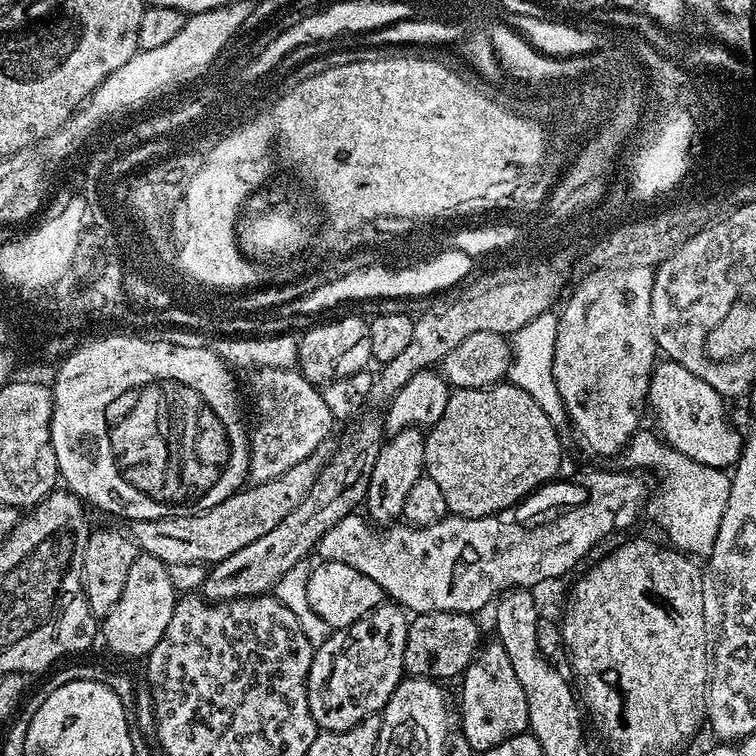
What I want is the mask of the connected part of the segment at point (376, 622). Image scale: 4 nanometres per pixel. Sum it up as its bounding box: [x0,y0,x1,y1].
[308,602,410,732]

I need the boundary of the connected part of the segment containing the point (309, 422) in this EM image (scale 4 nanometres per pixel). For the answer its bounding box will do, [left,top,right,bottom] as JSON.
[247,367,334,484]

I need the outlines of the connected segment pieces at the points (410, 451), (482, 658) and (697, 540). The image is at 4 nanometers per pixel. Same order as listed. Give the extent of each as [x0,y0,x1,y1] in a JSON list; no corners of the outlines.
[[363,428,425,526],[459,642,529,754],[622,430,731,558]]

